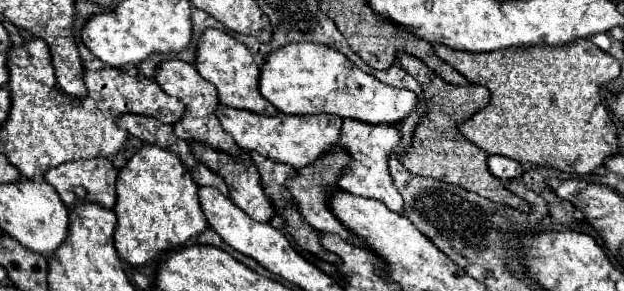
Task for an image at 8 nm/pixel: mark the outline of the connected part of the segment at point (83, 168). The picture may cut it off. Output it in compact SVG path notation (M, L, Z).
M87 159L87 161L71 161L71 163L63 163L55 169L49 169L45 173L45 181L49 185L55 187L55 191L59 193L61 201L67 207L75 207L79 203L79 199L75 197L75 189L83 187L87 191L85 201L89 203L97 203L105 209L113 209L117 203L117 191L115 191L115 181L117 181L117 171L113 167L113 163L109 159Z

